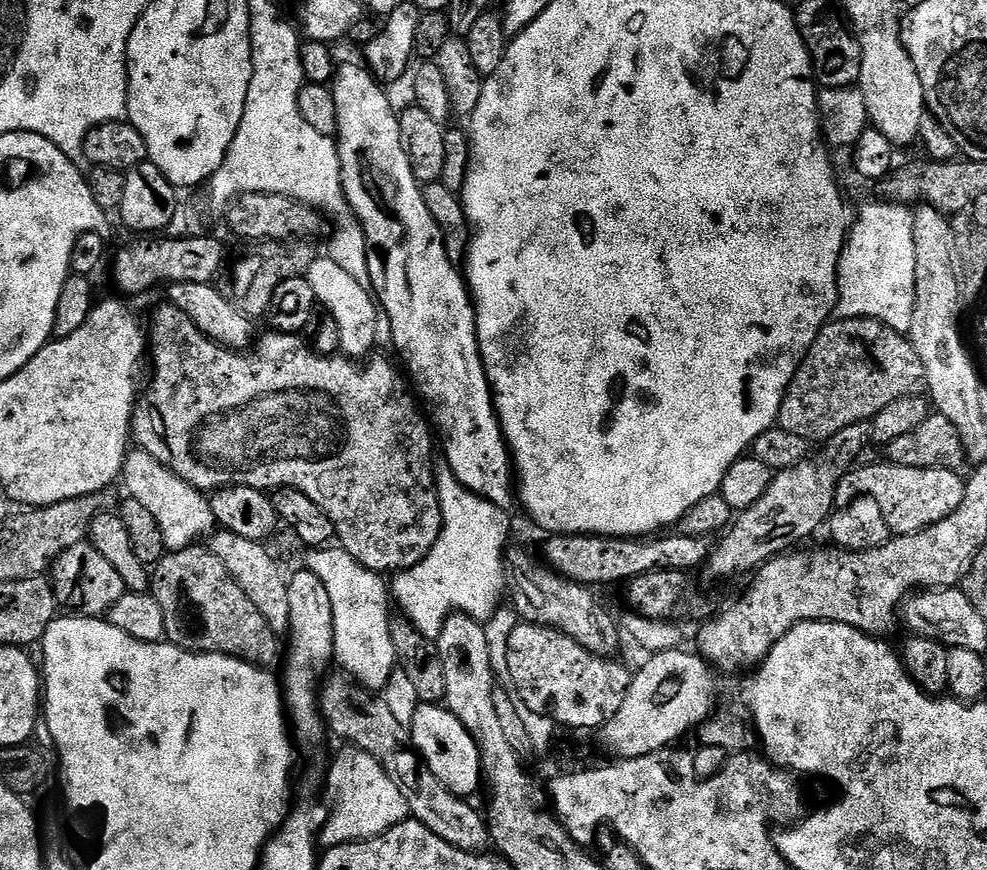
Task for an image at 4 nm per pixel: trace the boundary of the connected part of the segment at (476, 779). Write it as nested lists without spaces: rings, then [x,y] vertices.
[[[419,704],[411,726],[412,748],[428,765],[442,786],[455,795],[471,797],[482,784],[480,752],[474,737],[448,707],[440,704]]]

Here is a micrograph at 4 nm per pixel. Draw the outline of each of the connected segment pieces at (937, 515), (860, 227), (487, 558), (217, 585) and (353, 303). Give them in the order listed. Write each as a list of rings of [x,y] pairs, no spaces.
[[[887,462],[876,464],[873,468],[859,468],[846,471],[841,478],[836,504],[845,506],[854,503],[857,497],[869,496],[879,508],[887,531],[897,536],[909,536],[942,522],[942,518],[958,510],[964,497],[965,477],[960,477],[959,471],[950,468],[918,470]]]
[[[879,203],[864,204],[857,216],[855,213],[854,223],[844,241],[844,252],[840,256],[840,273],[836,275],[838,295],[835,315],[841,320],[876,320],[895,332],[907,334],[915,302],[913,213],[903,204]]]
[[[443,469],[440,474],[442,483],[437,485],[440,509],[443,512],[443,530],[438,542],[431,548],[430,554],[418,565],[397,573],[390,584],[390,593],[395,605],[402,610],[401,615],[411,621],[412,625],[424,637],[436,640],[441,634],[443,624],[452,613],[469,614],[475,620],[485,622],[491,618],[501,604],[502,596],[507,593],[508,583],[504,568],[504,553],[507,549],[510,534],[509,513],[497,504],[452,482],[451,469]]]
[[[193,546],[186,549],[178,549],[176,551],[169,551],[154,565],[154,571],[151,573],[151,591],[150,595],[157,600],[162,608],[162,617],[165,619],[164,635],[167,643],[175,644],[177,648],[184,648],[188,652],[217,652],[220,656],[232,656],[235,660],[244,660],[247,664],[255,664],[257,666],[272,666],[276,660],[276,655],[279,654],[280,648],[278,645],[278,638],[271,632],[270,626],[267,625],[266,619],[258,612],[258,608],[254,606],[246,594],[238,586],[238,582],[227,572],[226,567],[223,566],[215,554],[209,551],[207,547]]]
[[[328,256],[315,257],[305,276],[310,282],[310,288],[314,290],[317,303],[325,307],[327,315],[332,316],[338,325],[340,352],[349,359],[360,360],[364,355],[367,357],[376,342],[380,319],[371,291]]]

